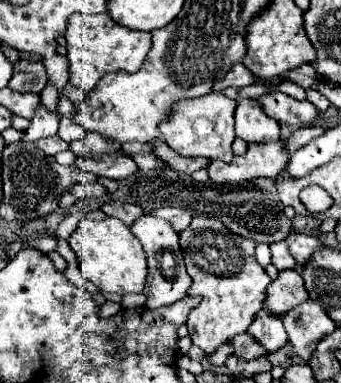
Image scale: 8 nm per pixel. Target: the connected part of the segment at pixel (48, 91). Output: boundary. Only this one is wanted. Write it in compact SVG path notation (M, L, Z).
M47 84L47 88L41 92L41 104L45 104L45 108L57 112L57 104L55 104L57 100L59 100L57 88L53 84Z

